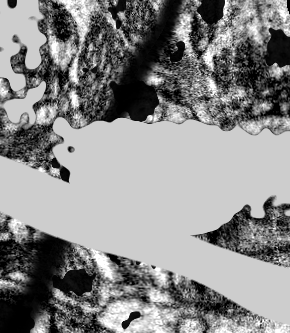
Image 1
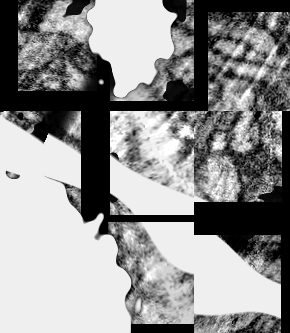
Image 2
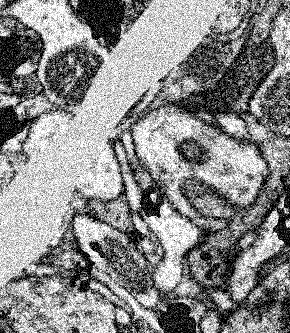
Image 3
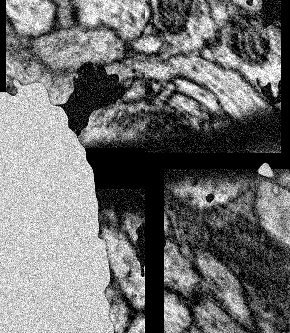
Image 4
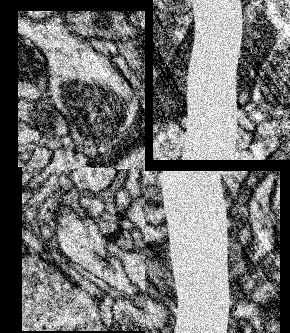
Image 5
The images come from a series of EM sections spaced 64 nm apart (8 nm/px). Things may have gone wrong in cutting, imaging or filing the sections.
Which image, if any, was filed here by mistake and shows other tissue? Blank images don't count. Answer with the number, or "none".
4

